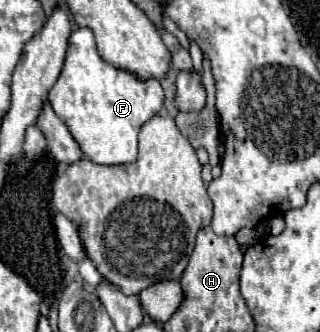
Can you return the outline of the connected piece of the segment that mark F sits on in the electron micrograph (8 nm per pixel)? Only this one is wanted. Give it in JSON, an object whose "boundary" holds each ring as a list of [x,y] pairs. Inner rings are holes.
{"boundary":[[[78,28],[68,38],[68,52],[60,78],[48,92],[56,116],[68,126],[84,156],[96,164],[130,164],[138,156],[138,132],[164,104],[164,90],[156,78],[142,80],[128,70],[104,62],[90,28]]]}

